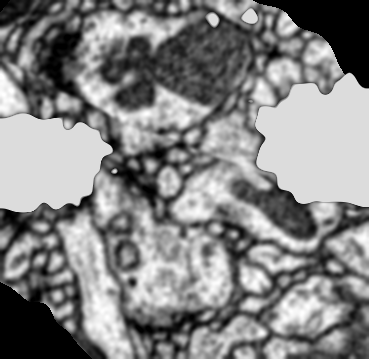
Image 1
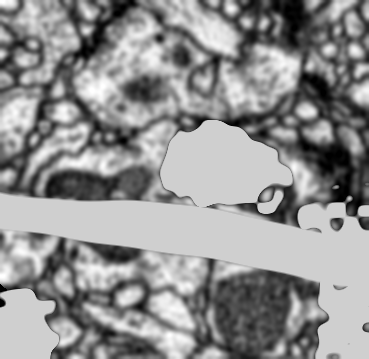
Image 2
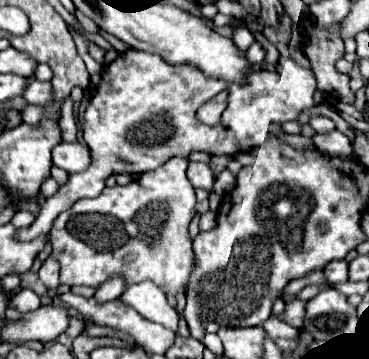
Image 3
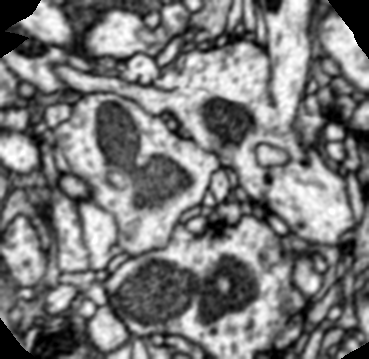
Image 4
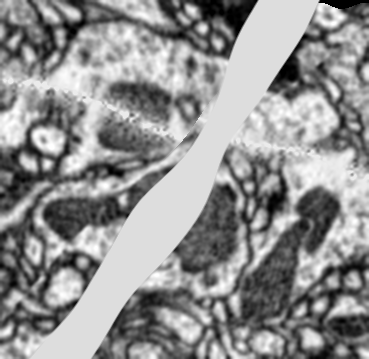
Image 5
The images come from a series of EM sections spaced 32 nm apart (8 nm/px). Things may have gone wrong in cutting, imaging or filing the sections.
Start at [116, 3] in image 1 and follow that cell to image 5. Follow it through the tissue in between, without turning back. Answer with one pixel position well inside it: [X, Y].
[353, 280]

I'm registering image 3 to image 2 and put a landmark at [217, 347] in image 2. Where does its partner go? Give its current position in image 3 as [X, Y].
[195, 343]

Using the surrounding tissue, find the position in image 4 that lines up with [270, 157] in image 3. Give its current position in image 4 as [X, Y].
[253, 241]

